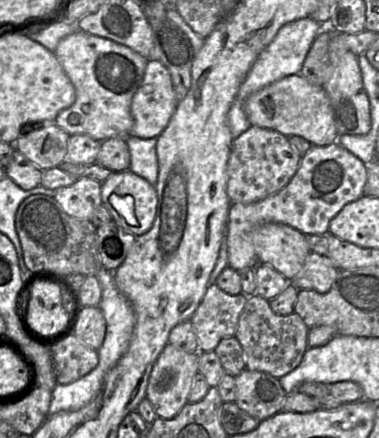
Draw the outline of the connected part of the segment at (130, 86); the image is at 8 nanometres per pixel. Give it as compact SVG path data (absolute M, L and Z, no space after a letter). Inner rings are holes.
M82 30L61 39L53 53L76 93L75 102L61 110L54 123L70 136L86 134L97 141L130 135L133 126L131 101L142 83L148 59L125 45ZM72 114L81 118L80 124L70 124Z

